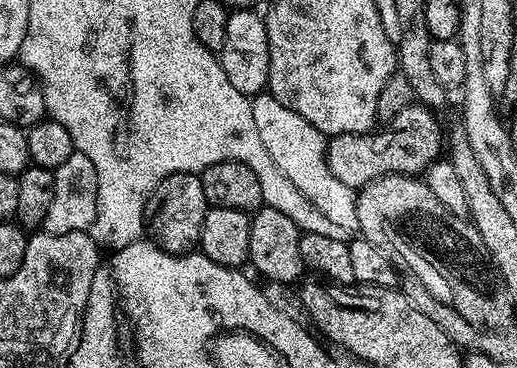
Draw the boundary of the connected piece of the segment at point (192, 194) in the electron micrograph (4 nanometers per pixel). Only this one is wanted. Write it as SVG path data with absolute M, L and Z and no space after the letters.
M177 173L165 177L157 189L147 198L147 208L143 213L145 235L155 246L170 255L185 255L194 252L199 246L201 225L208 209L203 180L198 174Z

